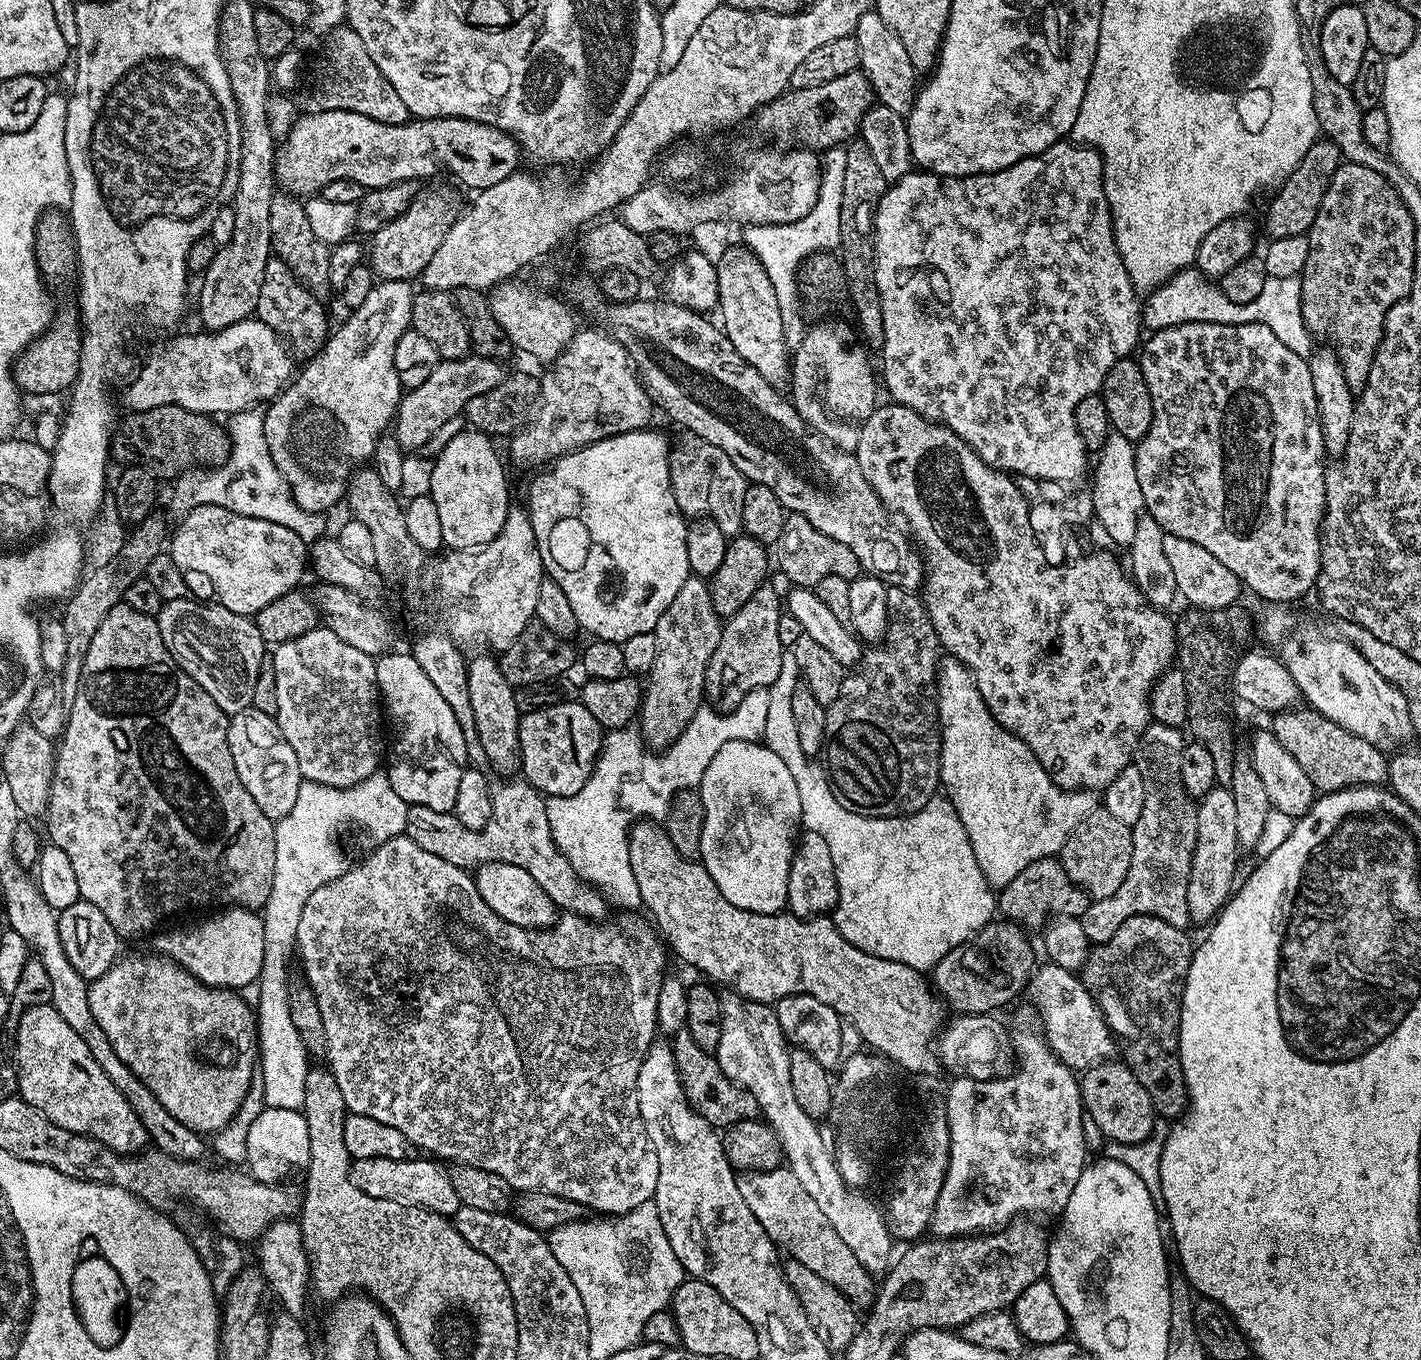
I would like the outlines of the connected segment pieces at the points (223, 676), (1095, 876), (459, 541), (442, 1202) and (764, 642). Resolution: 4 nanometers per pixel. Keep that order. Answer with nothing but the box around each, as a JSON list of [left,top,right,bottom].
[[157,597,266,716],[1058,810,1134,900],[428,430,510,552],[350,1158,461,1217],[706,586,786,700]]

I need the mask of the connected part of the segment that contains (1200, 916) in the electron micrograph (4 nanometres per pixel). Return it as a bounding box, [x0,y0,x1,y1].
[1188,786,1238,925]

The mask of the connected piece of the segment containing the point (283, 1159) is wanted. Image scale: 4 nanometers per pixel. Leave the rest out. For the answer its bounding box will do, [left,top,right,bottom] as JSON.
[244,1108,310,1185]

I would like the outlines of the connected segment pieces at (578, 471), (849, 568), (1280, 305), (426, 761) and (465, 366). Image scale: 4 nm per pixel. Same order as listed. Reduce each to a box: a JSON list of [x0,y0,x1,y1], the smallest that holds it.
[[526,427,690,644],[774,514,862,589],[1146,277,1314,359],[376,650,467,806],[394,354,505,449]]

